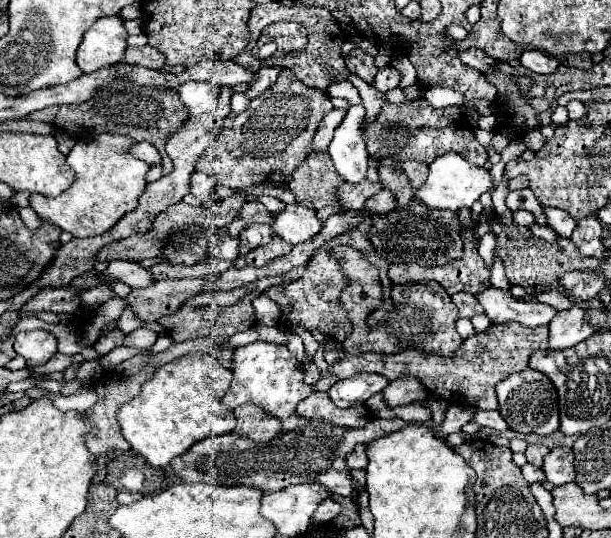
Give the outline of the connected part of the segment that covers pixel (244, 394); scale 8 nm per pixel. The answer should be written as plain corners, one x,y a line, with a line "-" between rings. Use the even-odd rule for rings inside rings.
257,340
253,344
247,344
247,346
235,350
233,380
231,380
231,388
223,396
223,402
229,408
237,408
243,404
255,404
255,406
263,408
263,412
281,420
281,430
279,430
279,436
281,436
281,434
287,434
293,430
315,426
313,420
297,414
297,404
301,400
305,400
311,392
313,392
311,386
307,386
303,382
301,364
285,346

